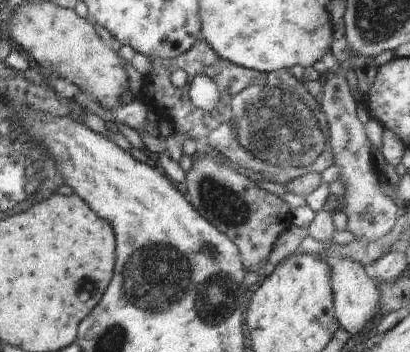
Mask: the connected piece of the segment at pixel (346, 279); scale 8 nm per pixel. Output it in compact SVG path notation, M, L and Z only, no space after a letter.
M336 258L327 260L327 266L331 270L331 286L333 286L334 314L337 324L343 328L349 336L366 332L370 320L378 314L379 292L376 282L367 276L364 267L353 262L351 258Z

